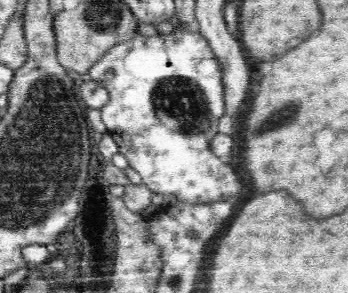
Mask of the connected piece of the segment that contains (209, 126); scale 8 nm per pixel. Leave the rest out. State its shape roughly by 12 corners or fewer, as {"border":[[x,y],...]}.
{"border":[[180,22],[87,73],[152,192],[234,201],[220,62]]}

